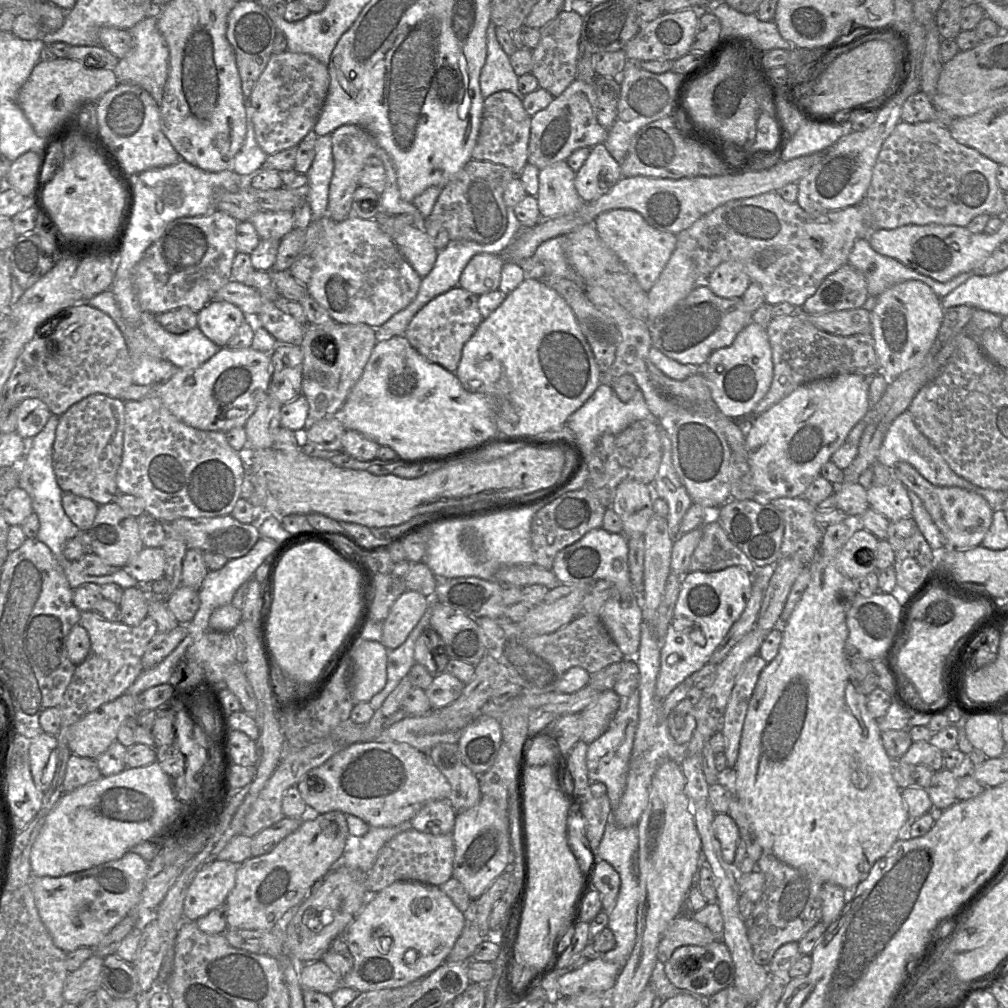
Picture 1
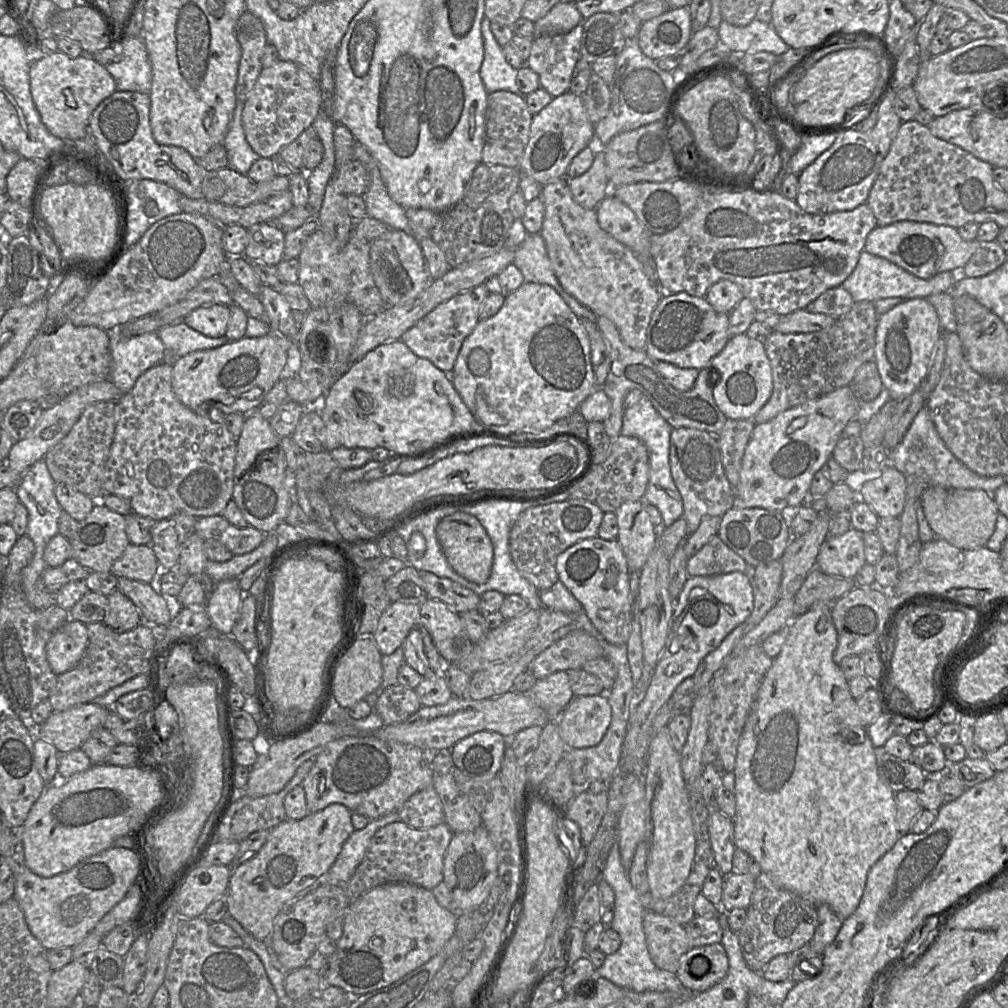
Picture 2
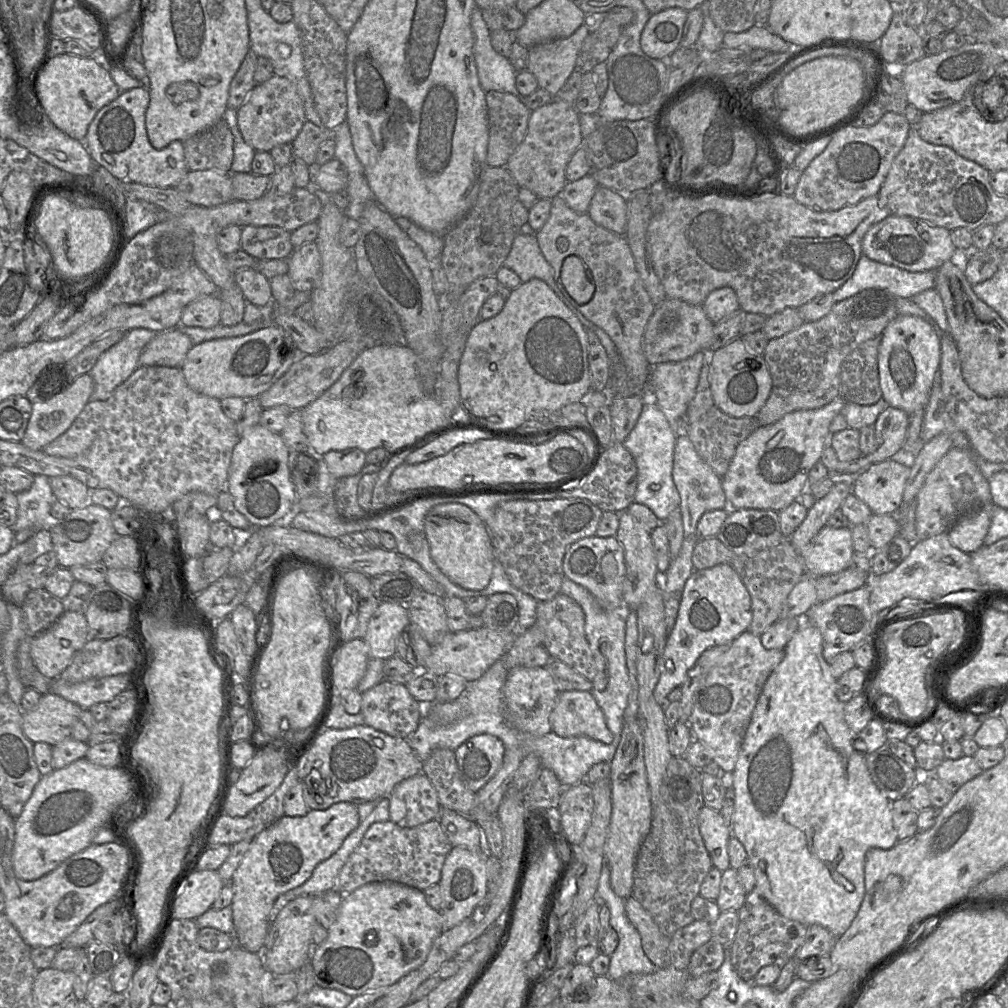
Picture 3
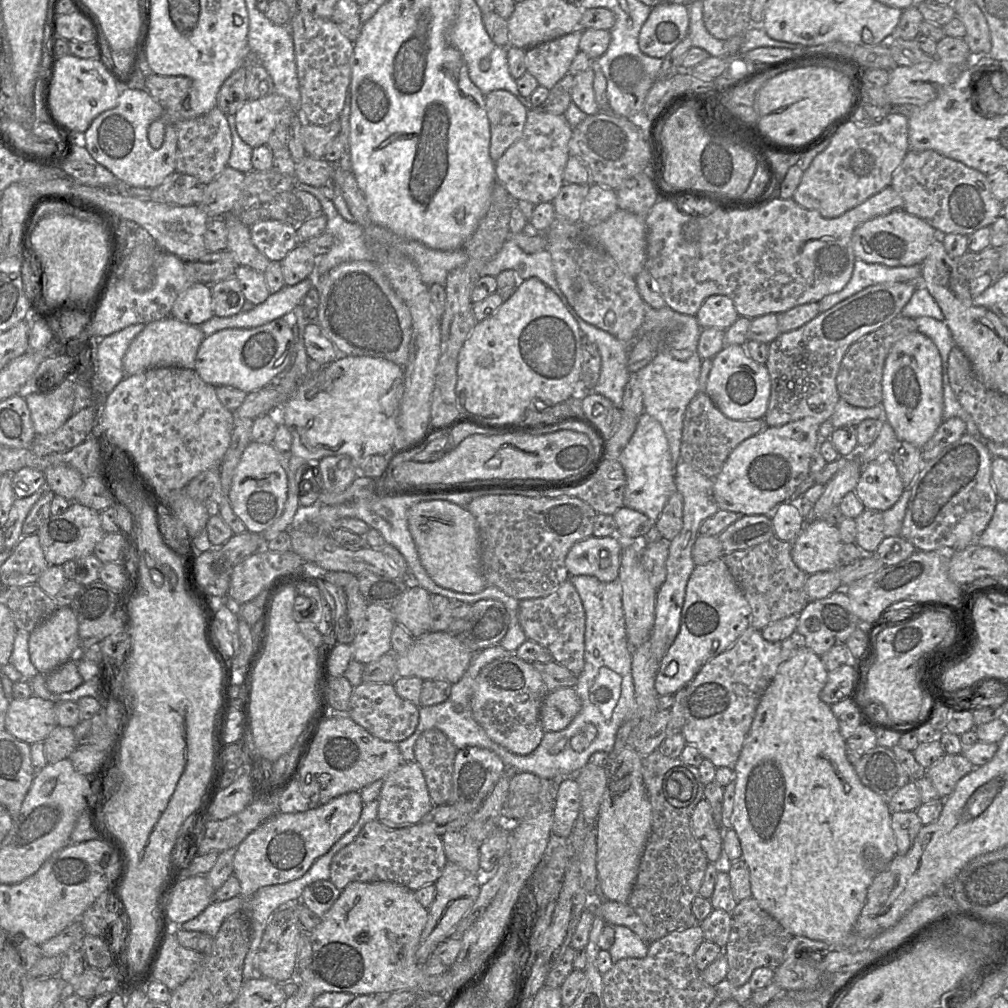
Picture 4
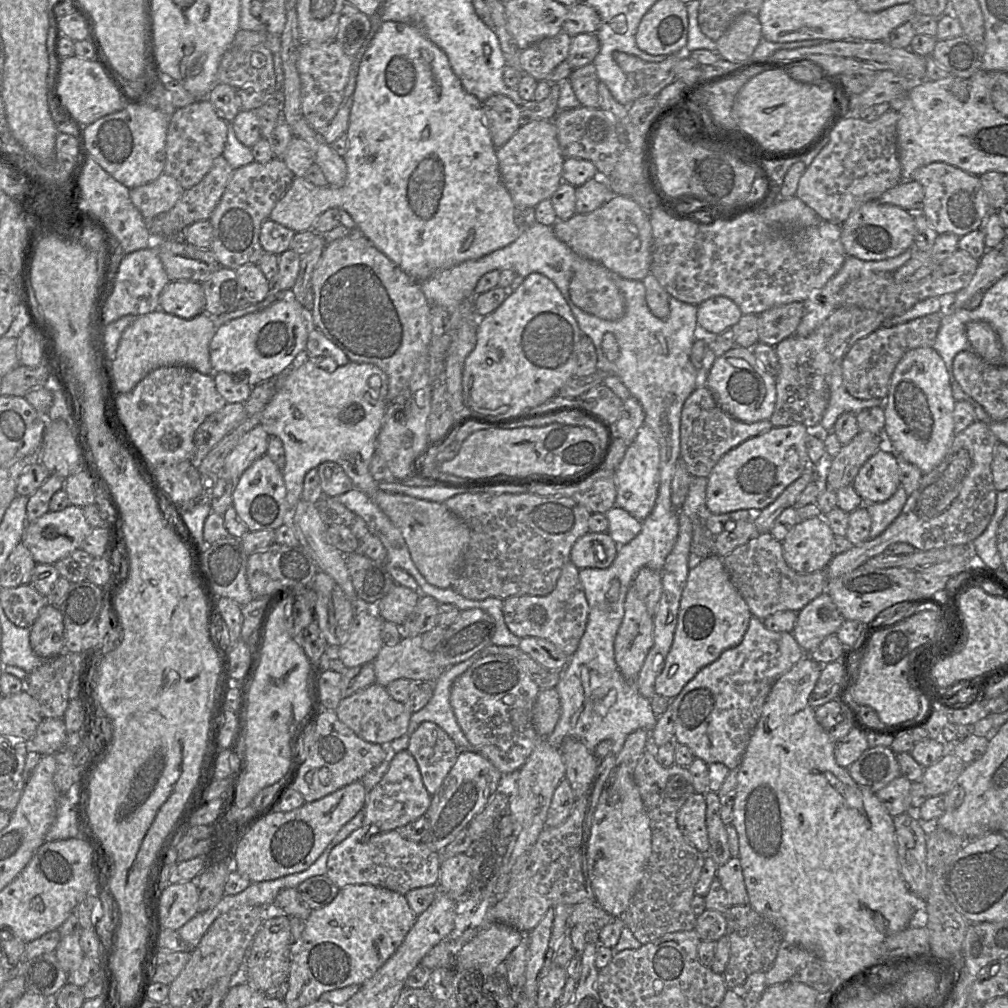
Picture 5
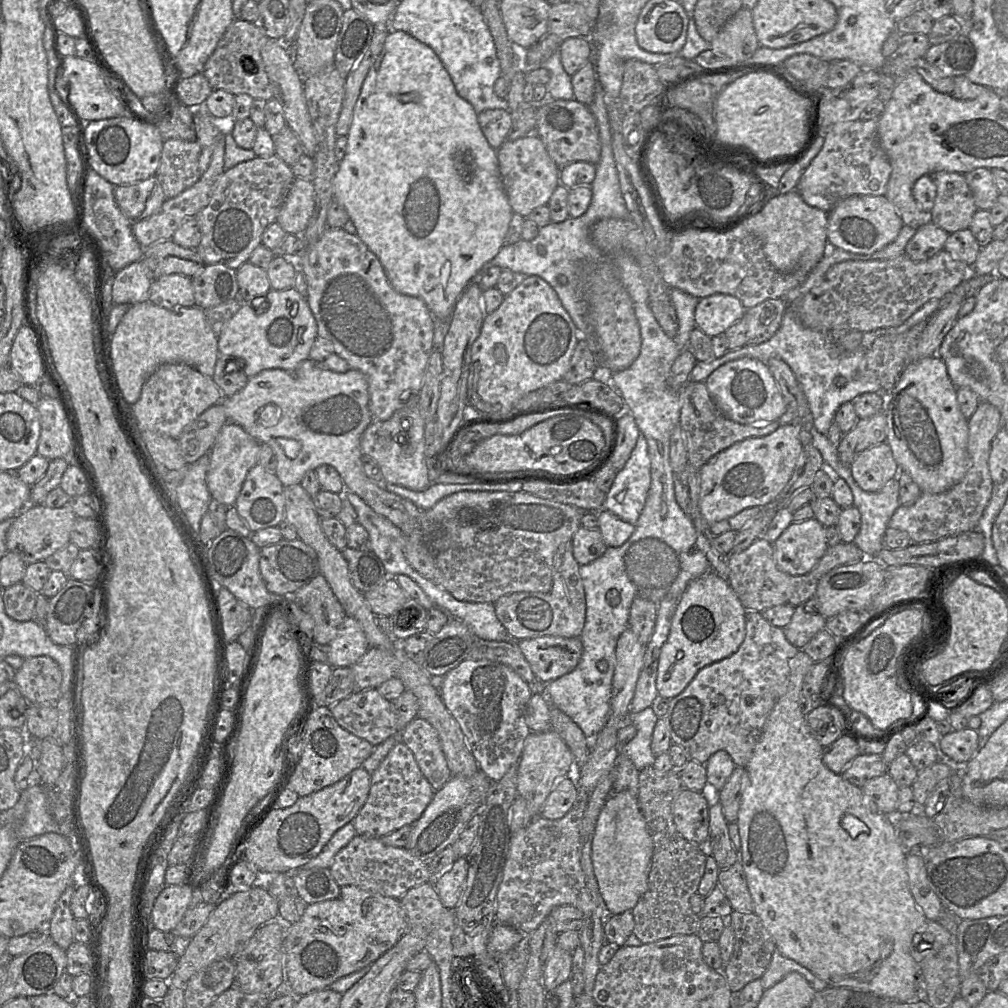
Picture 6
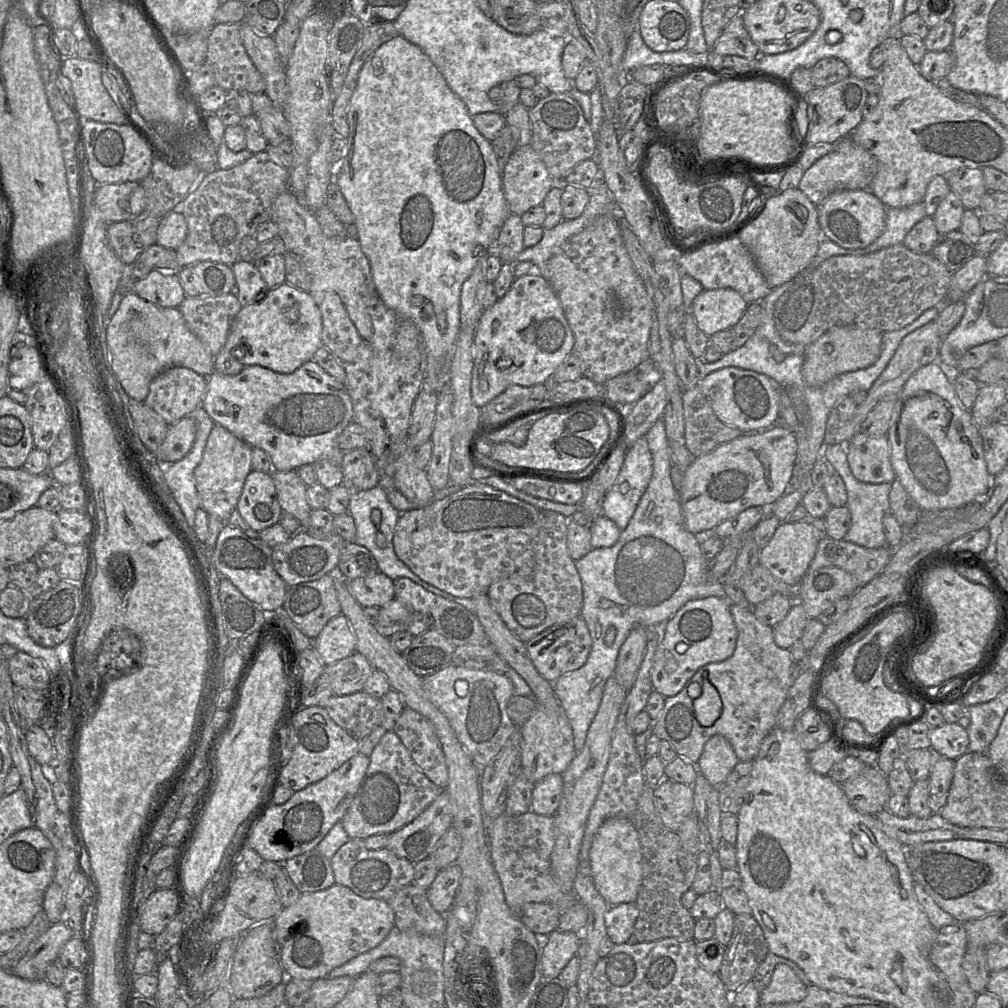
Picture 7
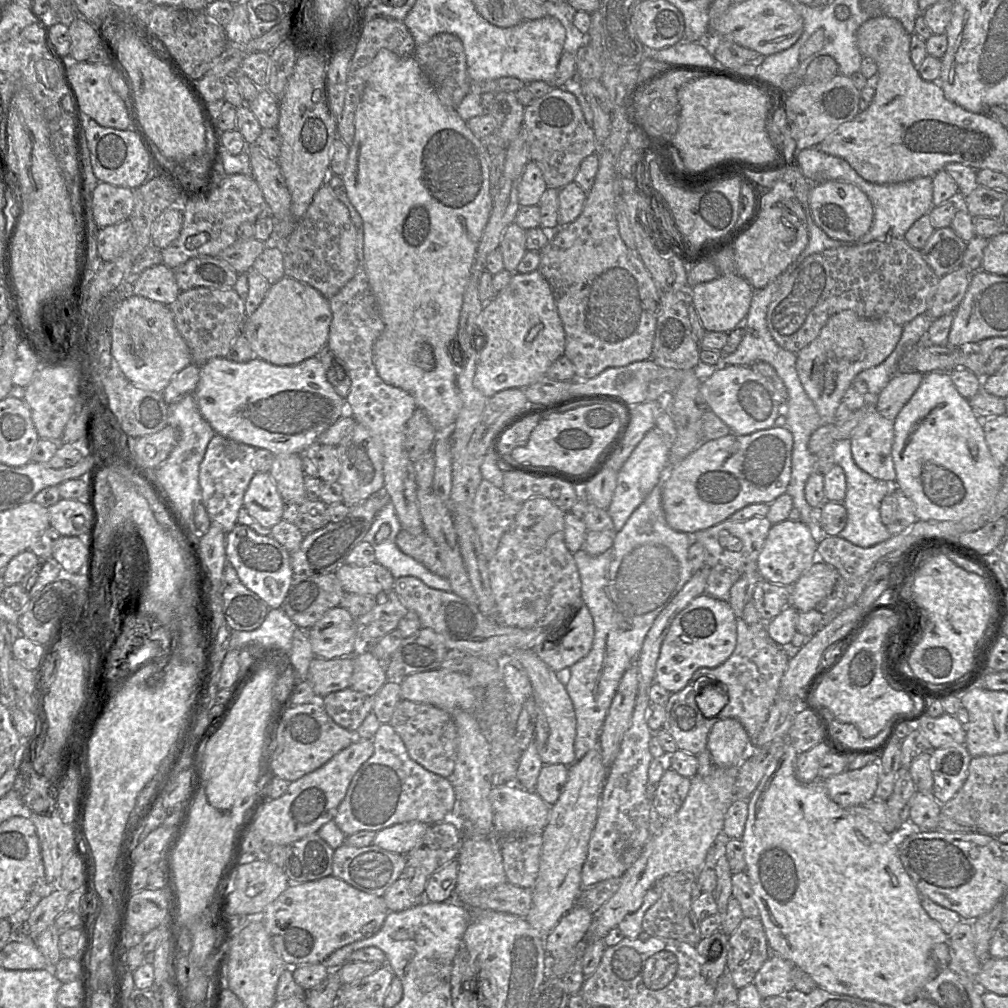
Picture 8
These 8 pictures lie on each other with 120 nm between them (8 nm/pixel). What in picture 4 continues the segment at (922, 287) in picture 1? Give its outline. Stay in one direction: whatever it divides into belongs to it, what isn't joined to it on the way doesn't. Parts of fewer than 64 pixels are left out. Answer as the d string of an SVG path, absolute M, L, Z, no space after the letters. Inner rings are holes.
M919 331L898 340L886 357L882 376L883 418L893 428L900 442L906 441L922 449L943 423L942 362L934 342Z

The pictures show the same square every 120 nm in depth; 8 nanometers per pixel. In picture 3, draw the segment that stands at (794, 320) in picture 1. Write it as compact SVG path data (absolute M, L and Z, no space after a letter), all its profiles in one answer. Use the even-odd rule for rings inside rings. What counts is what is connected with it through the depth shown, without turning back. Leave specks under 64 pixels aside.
M866 289L835 303L831 311L820 320L804 322L797 329L769 340L763 354L772 377L772 390L756 415L760 426L773 424L790 412L820 408L839 396L840 372L844 359L861 343L880 336L886 326L899 315L895 301L896 297L884 290Z

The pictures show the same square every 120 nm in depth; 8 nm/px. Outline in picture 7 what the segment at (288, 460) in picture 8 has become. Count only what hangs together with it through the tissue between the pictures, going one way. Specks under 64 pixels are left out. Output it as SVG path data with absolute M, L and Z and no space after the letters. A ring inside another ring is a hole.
M273 470L270 474L272 474L281 509L292 514L300 522L301 529L307 531L311 508L307 502L307 486L297 470Z

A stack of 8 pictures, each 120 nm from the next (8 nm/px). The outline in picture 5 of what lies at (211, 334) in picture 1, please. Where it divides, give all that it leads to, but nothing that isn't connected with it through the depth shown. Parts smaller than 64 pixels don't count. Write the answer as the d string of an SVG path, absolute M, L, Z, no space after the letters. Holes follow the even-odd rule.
M187 280L169 282L159 296L159 309L183 319L205 313L201 283Z

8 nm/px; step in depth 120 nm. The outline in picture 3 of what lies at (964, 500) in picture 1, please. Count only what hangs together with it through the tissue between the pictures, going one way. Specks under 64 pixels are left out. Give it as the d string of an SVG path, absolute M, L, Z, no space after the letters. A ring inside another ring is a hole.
M993 503L959 518L947 532L951 544L962 552L972 554L983 546L992 519Z

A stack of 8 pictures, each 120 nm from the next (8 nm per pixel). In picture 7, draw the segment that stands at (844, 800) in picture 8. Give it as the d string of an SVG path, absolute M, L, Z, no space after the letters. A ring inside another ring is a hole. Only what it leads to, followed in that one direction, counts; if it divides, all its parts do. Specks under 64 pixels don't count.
M868 766L841 784L850 805L862 814L875 815L886 809L891 790L887 776L876 766Z

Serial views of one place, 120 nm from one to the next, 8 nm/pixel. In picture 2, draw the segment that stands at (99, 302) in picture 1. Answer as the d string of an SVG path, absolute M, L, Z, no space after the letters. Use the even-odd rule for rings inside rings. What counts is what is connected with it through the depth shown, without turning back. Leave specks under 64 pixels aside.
M184 321L164 326L157 333L164 347L175 358L197 350L213 349L230 342L226 335L217 338L205 336L192 329Z

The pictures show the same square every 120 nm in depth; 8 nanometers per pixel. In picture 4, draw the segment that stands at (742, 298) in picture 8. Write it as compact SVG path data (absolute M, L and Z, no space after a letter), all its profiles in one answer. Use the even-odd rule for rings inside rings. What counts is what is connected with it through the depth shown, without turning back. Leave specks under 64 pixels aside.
M725 295L709 296L697 311L696 320L702 329L728 329L739 317L733 301Z

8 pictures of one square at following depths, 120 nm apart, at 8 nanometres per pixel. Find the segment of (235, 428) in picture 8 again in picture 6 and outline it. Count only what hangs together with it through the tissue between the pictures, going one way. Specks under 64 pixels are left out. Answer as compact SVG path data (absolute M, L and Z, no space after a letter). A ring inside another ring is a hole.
M310 358L303 360L293 370L267 369L248 378L243 389L219 403L224 406L228 422L241 426L260 444L267 444L275 453L277 466L275 474L282 485L300 484L304 475L317 467L327 464L334 467L341 476L346 490L356 493L376 513L397 526L404 536L410 535L421 525L420 510L411 501L392 493L368 478L364 472L361 457L360 438L373 421L369 411L368 382L363 373L349 369L344 373L320 369Z

